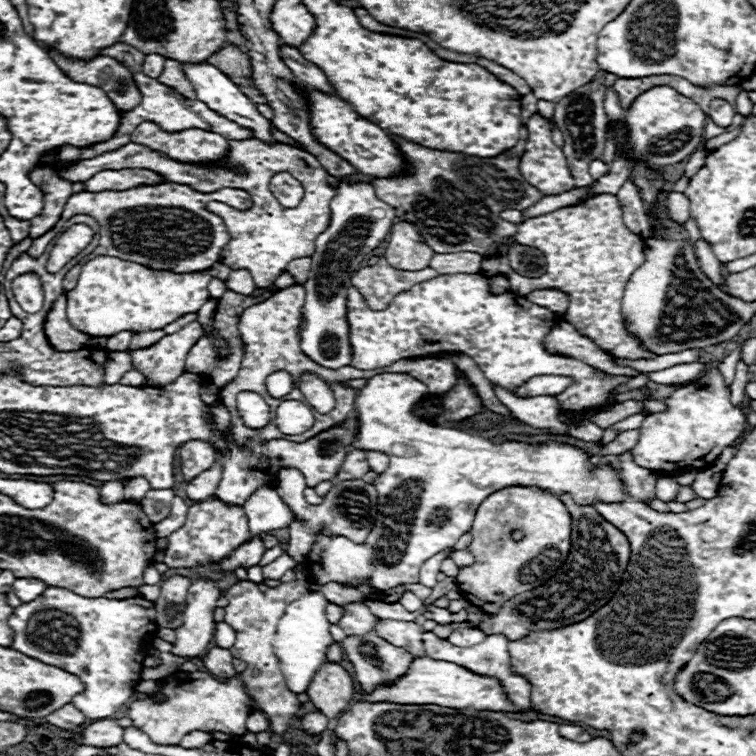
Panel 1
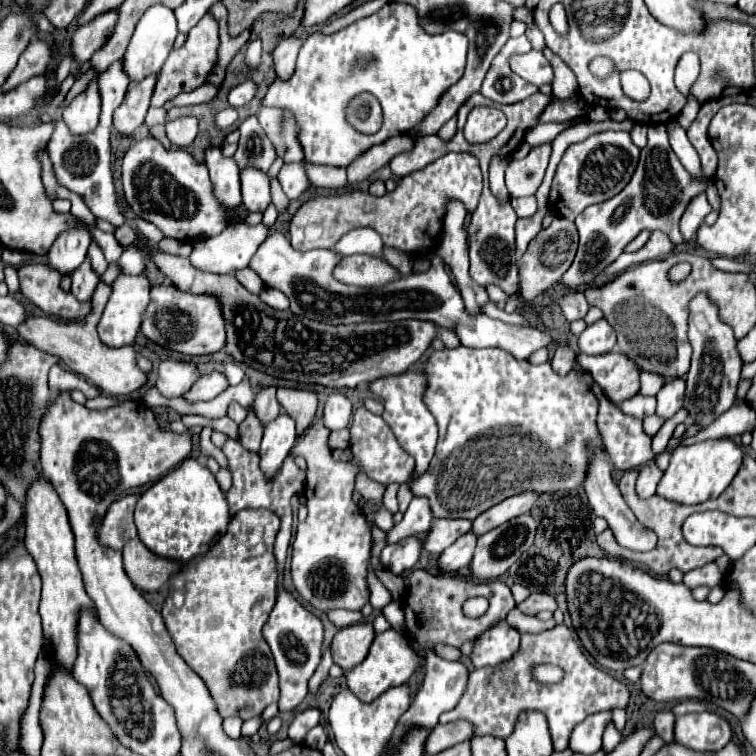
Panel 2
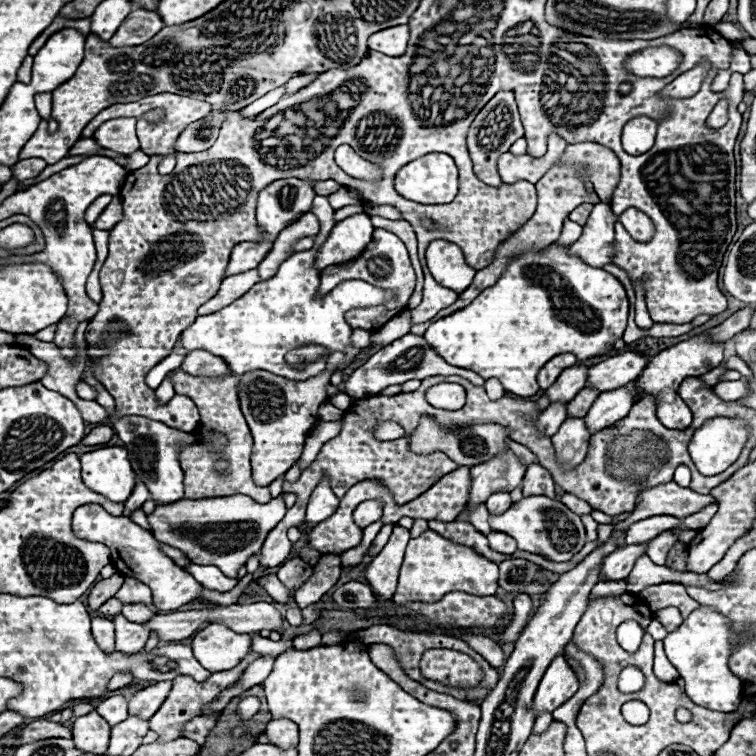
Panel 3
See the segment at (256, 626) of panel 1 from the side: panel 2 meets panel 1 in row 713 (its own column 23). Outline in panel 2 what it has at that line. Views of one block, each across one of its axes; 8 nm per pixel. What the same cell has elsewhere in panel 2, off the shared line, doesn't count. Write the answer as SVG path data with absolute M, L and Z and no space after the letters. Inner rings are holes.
M22 264L18 266L18 278L20 278L20 294L30 300L32 304L40 306L46 314L58 314L62 318L86 318L92 310L92 300L78 300L74 298L74 294L68 290L62 290L60 286L60 276L58 276L58 270L54 270L52 266L48 264Z

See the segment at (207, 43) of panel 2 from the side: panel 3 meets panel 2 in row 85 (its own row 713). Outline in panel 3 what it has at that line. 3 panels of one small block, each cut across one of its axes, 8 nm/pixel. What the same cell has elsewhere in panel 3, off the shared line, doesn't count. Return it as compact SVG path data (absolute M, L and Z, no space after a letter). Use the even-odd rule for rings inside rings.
M250 652L236 668L232 668L232 670L228 670L228 672L210 674L210 678L204 680L204 682L196 682L196 680L190 678L190 676L178 676L178 678L174 678L174 684L172 684L172 690L170 690L166 702L164 702L162 708L150 718L150 730L154 730L154 732L158 734L158 738L162 741L170 742L170 740L180 738L184 724L190 722L192 718L200 716L200 714L202 714L202 708L204 708L206 704L214 702L226 688L234 686L234 684L240 680L240 676L244 674L244 670L248 668L248 664L254 662L256 658L260 658L260 654Z

